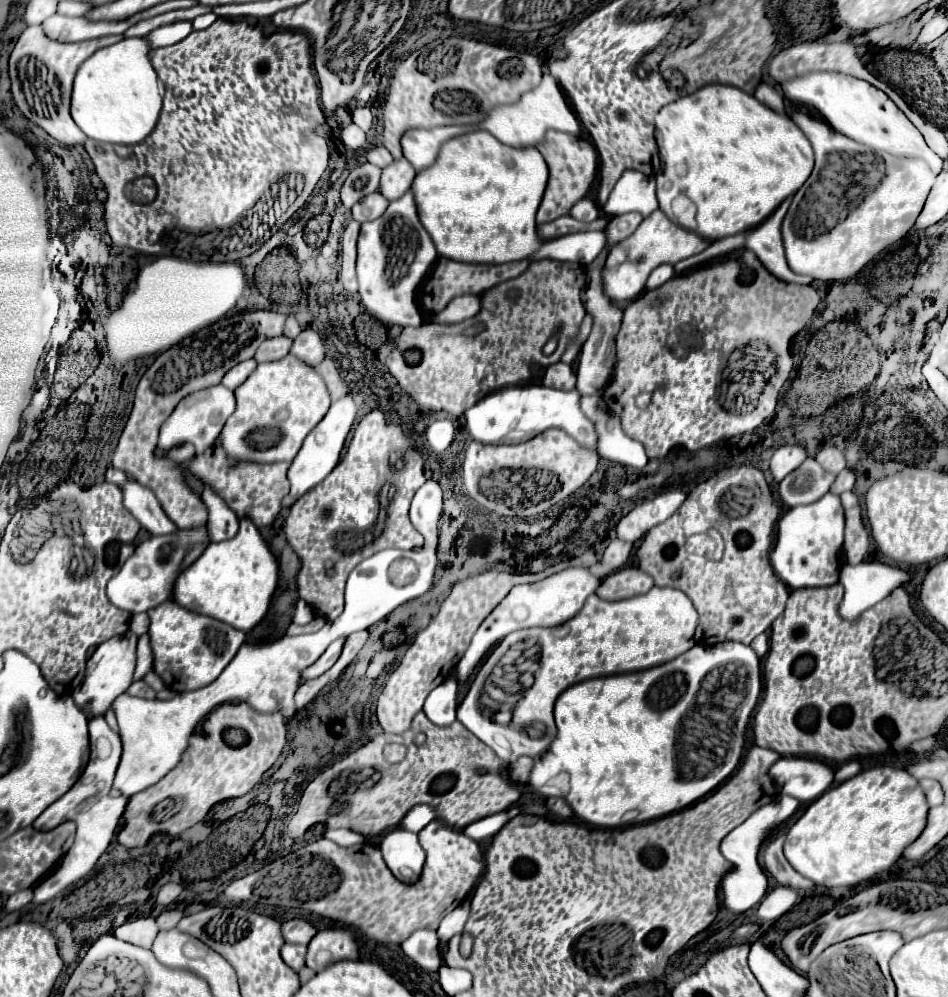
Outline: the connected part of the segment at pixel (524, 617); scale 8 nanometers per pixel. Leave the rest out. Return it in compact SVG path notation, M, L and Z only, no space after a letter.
M565 568L565 570L553 574L553 576L545 578L545 580L515 586L501 600L501 604L497 604L497 608L483 620L483 624L475 632L465 656L457 664L457 682L459 682L459 686L463 686L471 678L471 674L475 672L481 658L497 642L501 642L507 634L511 634L515 630L523 630L523 628L535 628L535 626L551 628L551 626L559 626L559 624L571 620L583 608L583 602L587 600L587 596L591 596L597 590L599 584L601 584L601 580L595 578L587 568Z

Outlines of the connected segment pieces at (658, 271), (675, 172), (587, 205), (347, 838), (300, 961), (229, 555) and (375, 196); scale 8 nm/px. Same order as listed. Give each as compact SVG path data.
M661 264L661 266L657 266L657 268L651 272L645 290L655 290L655 288L659 288L659 286L665 284L667 280L671 280L673 274L675 274L675 270L673 270L671 264Z
M711 84L663 106L655 128L661 156L661 172L657 174L659 210L669 216L671 200L685 194L697 206L695 234L709 240L735 236L763 222L789 194L803 186L813 170L813 148L793 120L769 110L755 96L733 86Z
M581 198L581 202L573 204L573 210L569 210L569 216L577 218L577 220L595 220L601 216L601 210L593 200Z
M327 830L325 838L337 842L339 846L351 846L353 844L353 832L349 832L349 830Z
M285 944L281 948L283 962L291 966L295 972L299 972L305 966L305 952L307 952L307 946L299 946L299 944Z
M245 518L241 520L241 528L235 538L209 544L203 554L179 574L173 588L173 600L183 608L247 632L265 616L277 588L277 576L275 556L267 548L253 520Z
M373 192L369 196L365 196L361 202L357 202L353 206L353 218L357 222L367 222L367 220L375 220L379 218L385 208L389 206L389 202L379 194L379 192Z

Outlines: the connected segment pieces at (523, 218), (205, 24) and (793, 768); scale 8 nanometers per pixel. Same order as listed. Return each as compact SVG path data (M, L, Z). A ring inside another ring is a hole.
M469 132L445 142L433 166L421 170L411 186L417 214L437 254L459 262L505 264L523 258L553 258L591 264L605 238L599 232L569 234L541 242L535 234L535 212L547 186L547 164L535 148L511 148L489 132Z
M209 12L209 14L201 14L201 16L193 18L193 30L205 30L205 28L209 28L215 20L217 20L217 16L215 16L213 12Z
M783 758L779 760L779 792L801 802L817 800L833 782L833 770L819 760Z

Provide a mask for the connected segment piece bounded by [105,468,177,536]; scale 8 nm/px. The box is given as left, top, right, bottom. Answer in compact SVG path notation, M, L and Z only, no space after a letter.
M109 468L105 480L119 486L123 492L123 506L139 520L139 524L149 530L153 536L175 532L177 526L169 520L169 516L161 510L157 496L147 486L131 480L121 470Z

